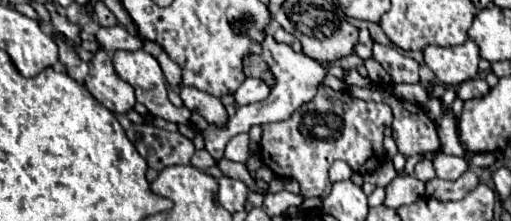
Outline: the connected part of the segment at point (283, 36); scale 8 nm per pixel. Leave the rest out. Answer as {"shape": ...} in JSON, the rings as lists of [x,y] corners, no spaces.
{"shape":[[[278,27],[276,31],[274,31],[274,39],[278,41],[278,43],[286,43],[286,45],[290,45],[294,51],[302,51],[302,45],[300,45],[300,41],[296,41],[296,37],[292,37],[292,33],[288,33],[288,31],[284,31],[282,27]]]}

